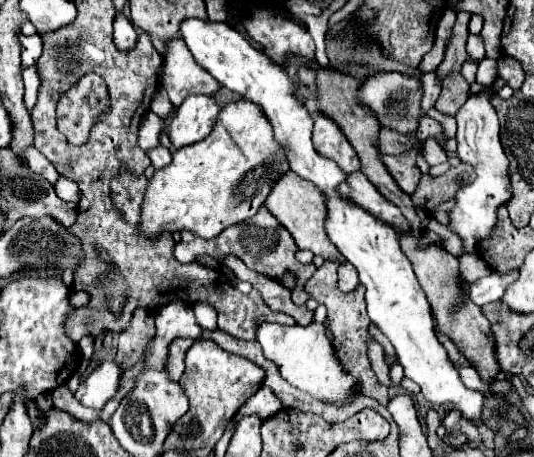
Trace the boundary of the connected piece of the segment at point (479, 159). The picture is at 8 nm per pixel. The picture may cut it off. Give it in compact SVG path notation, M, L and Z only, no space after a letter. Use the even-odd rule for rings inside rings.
M480 92L466 100L466 104L456 114L456 156L460 162L466 162L474 168L476 178L472 184L460 188L456 192L456 204L452 210L448 210L448 224L446 228L454 232L462 240L462 252L476 252L478 244L492 236L492 230L496 226L496 212L500 206L508 204L514 196L510 174L508 174L508 158L500 144L500 122L496 116L496 110L492 108L488 96L494 92Z

